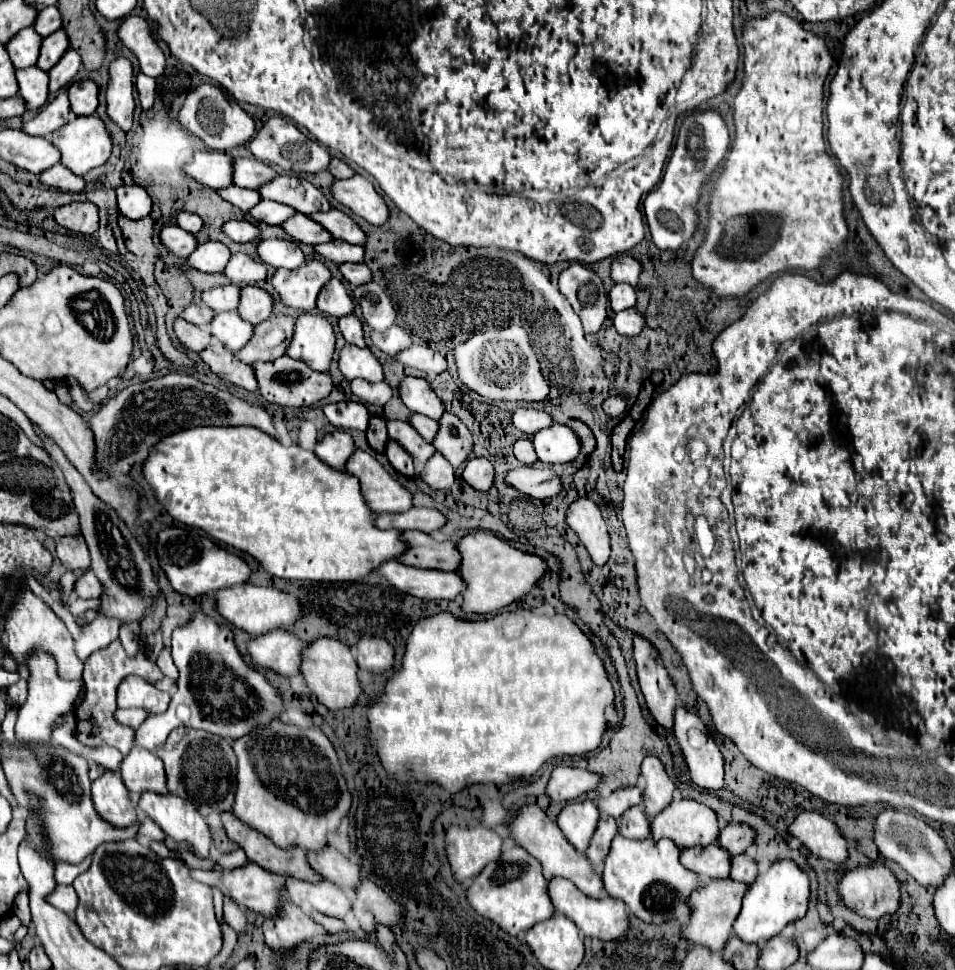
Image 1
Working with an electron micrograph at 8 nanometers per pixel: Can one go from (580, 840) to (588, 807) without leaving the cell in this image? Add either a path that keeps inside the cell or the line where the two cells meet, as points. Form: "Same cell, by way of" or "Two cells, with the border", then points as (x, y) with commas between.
Same cell, by way of (585, 824)

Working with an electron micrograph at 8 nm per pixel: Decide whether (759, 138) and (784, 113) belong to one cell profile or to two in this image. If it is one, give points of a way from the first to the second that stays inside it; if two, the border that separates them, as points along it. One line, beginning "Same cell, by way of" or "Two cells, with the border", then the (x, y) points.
Same cell, by way of (770, 128)

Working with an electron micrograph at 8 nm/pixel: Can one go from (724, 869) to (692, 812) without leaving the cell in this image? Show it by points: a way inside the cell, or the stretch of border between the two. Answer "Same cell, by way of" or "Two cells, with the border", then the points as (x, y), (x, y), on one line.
Two cells, with the border (682, 850), (686, 850), (690, 847), (695, 846), (710, 846), (712, 843), (718, 843)

